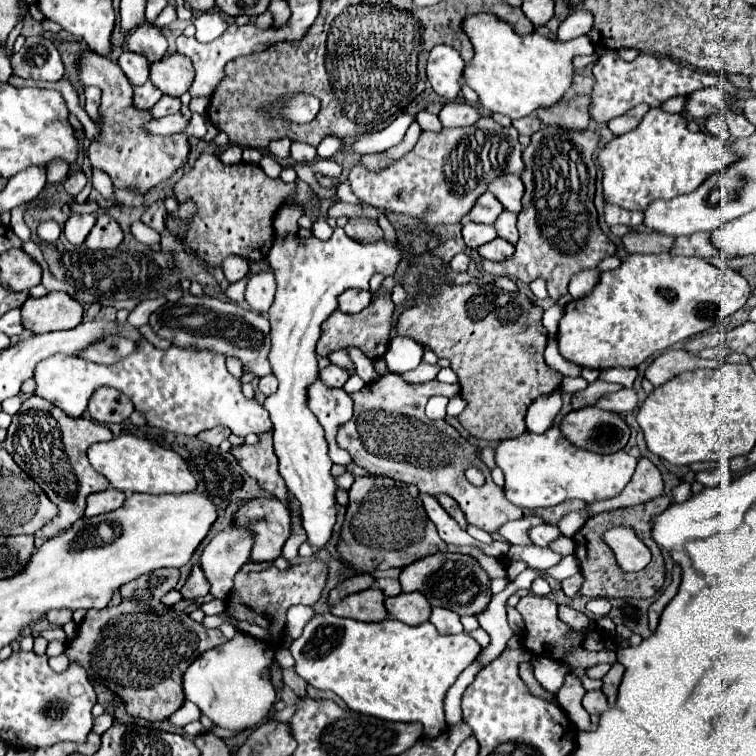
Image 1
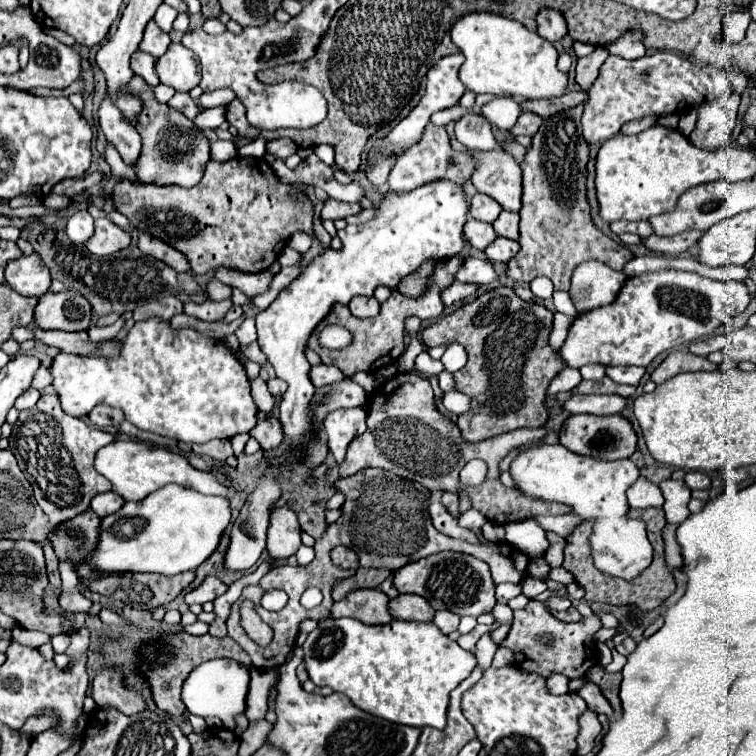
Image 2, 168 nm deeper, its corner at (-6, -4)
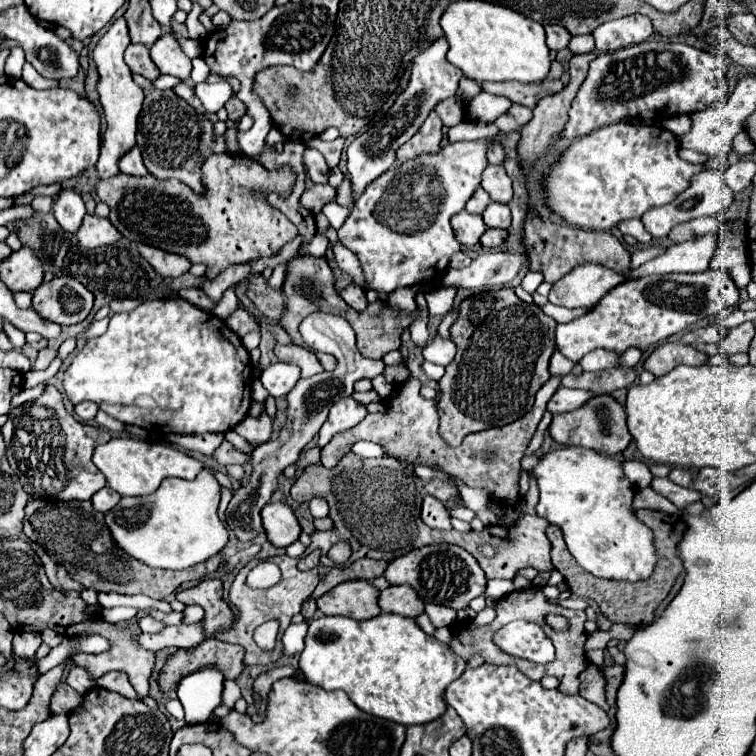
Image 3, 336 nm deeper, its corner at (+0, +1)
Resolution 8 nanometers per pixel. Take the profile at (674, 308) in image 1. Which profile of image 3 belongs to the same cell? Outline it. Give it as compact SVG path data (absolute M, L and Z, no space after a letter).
M707 269L703 273L651 275L639 281L625 281L611 289L589 313L557 325L557 349L577 363L589 351L603 347L625 351L629 347L647 349L669 335L687 329L699 319L717 315L721 309L733 307L739 301L739 289L727 271Z

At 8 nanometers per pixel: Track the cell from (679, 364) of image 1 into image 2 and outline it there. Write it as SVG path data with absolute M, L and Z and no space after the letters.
M671 352L651 374L651 380L659 386L665 380L673 378L681 372L695 372L695 370L717 370L717 364L709 362L707 358L695 356L691 352Z

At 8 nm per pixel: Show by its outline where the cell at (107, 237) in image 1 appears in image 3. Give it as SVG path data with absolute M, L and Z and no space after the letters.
M85 215L83 225L79 227L77 239L79 239L79 245L83 245L87 249L95 249L95 247L105 247L105 245L117 243L121 239L121 235L111 225L109 219L101 219L97 215Z

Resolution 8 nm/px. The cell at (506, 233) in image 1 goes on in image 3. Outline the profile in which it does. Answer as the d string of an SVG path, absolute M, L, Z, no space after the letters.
M489 203L485 213L483 213L483 221L485 221L487 227L509 229L509 225L511 225L511 211L503 203Z

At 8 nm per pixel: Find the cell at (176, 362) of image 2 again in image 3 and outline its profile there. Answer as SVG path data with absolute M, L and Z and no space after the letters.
M167 297L167 299L151 299L141 303L139 307L135 307L133 311L127 313L115 313L109 321L109 329L107 333L103 333L101 337L89 339L85 343L85 347L77 353L77 357L73 359L71 367L65 371L65 379L63 379L63 387L65 393L69 397L69 401L73 405L81 403L81 401L93 401L99 405L101 411L105 411L107 415L119 419L125 425L137 425L143 429L153 429L153 433L181 433L181 434L203 434L203 433L226 433L234 429L237 423L241 423L251 407L251 359L249 359L249 351L243 347L241 337L231 331L223 319L219 319L217 315L203 311L195 305L191 305L189 301L183 301L181 297Z

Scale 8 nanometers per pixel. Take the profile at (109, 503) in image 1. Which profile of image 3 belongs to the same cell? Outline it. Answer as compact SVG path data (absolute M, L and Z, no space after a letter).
M103 487L101 491L97 491L93 497L91 497L91 503L97 511L101 513L107 513L109 509L113 509L117 505L117 501L121 499L119 493L115 493L111 487Z

